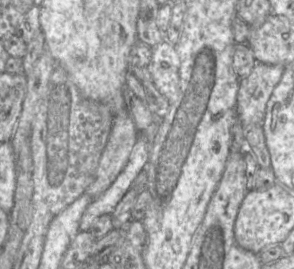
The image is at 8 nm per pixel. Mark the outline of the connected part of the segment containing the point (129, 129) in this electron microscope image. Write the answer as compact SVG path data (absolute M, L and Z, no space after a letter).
M127 111L113 116L106 146L101 154L94 181L85 193L99 197L114 182L129 160L139 133Z

